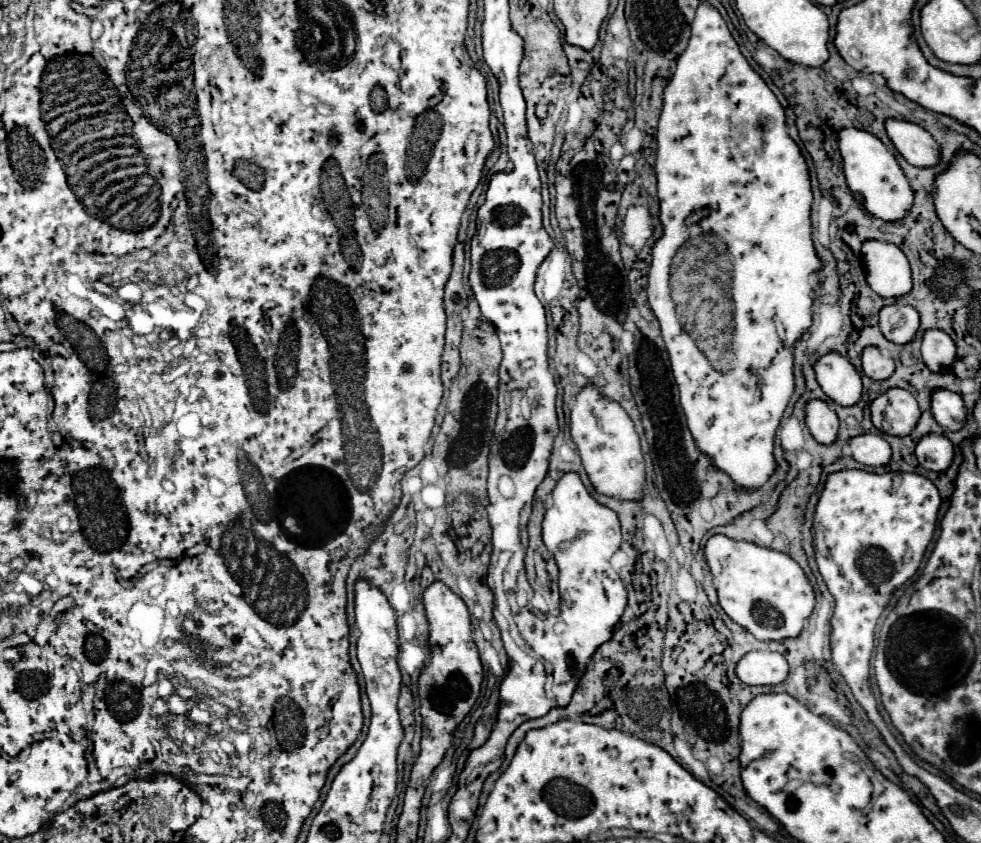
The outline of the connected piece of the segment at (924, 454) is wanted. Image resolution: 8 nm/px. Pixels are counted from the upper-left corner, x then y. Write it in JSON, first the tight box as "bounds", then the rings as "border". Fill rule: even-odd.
{"bounds":[916,436,954,472],"border":[[[924,436],[924,440],[920,440],[920,444],[916,446],[916,456],[922,468],[944,472],[950,468],[954,460],[954,446],[946,436]]]}

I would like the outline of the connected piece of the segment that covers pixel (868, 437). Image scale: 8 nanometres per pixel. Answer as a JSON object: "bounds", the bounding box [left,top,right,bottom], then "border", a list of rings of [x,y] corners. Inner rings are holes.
{"bounds":[850,434,892,468],"border":[[[862,434],[862,436],[852,438],[850,452],[856,462],[872,466],[872,468],[886,466],[892,458],[890,444],[878,434]]]}

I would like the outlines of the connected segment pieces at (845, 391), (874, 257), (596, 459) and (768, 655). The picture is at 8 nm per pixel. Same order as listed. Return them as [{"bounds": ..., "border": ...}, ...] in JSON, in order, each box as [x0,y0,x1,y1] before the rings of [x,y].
[{"bounds":[816,352,862,406],"border":[[[830,352],[818,358],[816,378],[824,394],[840,406],[854,406],[862,396],[862,380],[856,368],[840,354]]]},{"bounds":[862,240,912,298],"border":[[[868,240],[862,246],[870,288],[882,298],[900,298],[912,290],[908,258],[894,244]]]},{"bounds":[570,386,646,500],"border":[[[586,386],[574,400],[570,412],[570,434],[582,456],[584,470],[598,494],[606,494],[616,500],[642,500],[646,488],[646,472],[640,438],[630,416],[618,402],[606,400],[596,386]]]},{"bounds":[736,652,788,686],"border":[[[748,652],[736,666],[736,674],[750,686],[776,686],[788,676],[788,662],[778,652]]]}]

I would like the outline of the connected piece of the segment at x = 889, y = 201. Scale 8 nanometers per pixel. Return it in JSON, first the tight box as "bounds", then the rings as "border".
{"bounds":[838,128,914,222],"border":[[[844,128],[844,132],[838,134],[838,146],[844,158],[846,182],[850,190],[860,198],[864,208],[874,218],[880,218],[884,222],[898,222],[906,218],[908,210],[914,204],[914,192],[896,158],[886,150],[886,146],[870,132],[856,128]]]}

